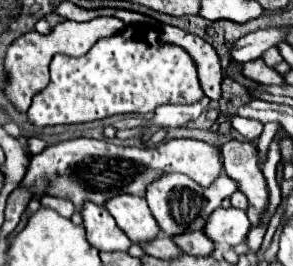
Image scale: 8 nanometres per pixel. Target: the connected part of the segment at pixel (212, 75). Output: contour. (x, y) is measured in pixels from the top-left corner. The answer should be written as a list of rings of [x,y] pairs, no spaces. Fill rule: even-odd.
[[[161,26],[161,40],[179,44],[195,58],[205,96],[211,100],[219,100],[223,77],[220,59],[214,48],[211,48],[203,38],[189,34],[177,26]]]

